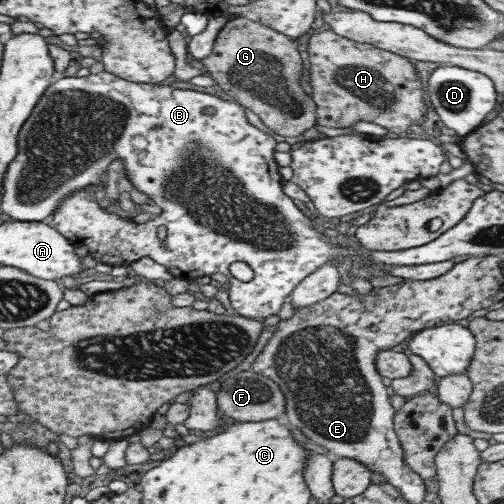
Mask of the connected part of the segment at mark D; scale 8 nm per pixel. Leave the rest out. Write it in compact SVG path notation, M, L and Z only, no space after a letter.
M441 65L432 70L427 79L427 94L439 120L459 137L483 124L484 118L495 109L497 102L497 93L490 78L474 70L451 65Z

